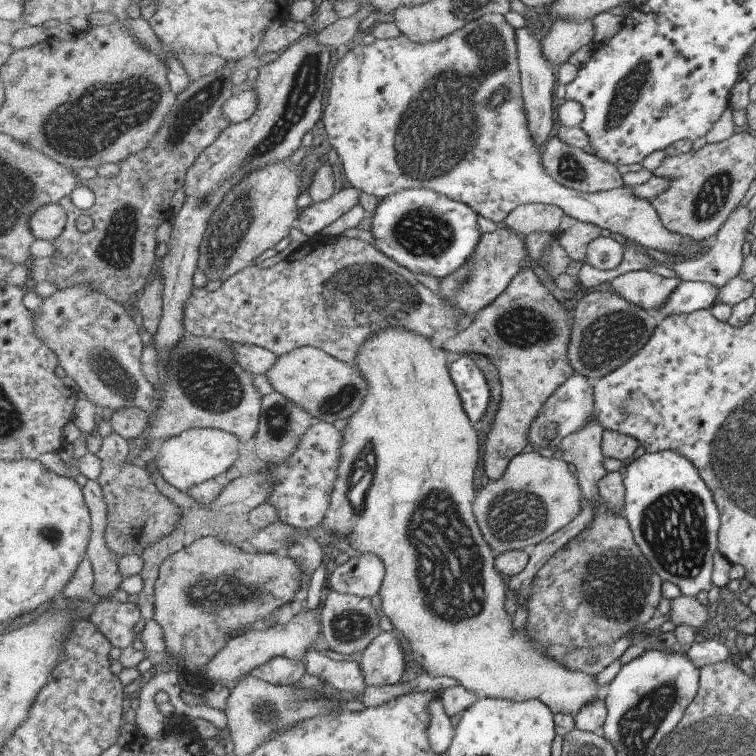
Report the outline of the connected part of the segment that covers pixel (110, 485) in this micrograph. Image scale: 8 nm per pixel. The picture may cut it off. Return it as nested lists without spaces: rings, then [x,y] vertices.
[[[111,432],[109,436],[105,436],[102,438],[102,450],[96,454],[97,456],[100,456],[103,460],[104,470],[103,475],[100,476],[100,480],[97,480],[98,484],[102,488],[104,500],[106,503],[106,521],[107,525],[105,528],[105,540],[106,545],[110,550],[112,550],[114,553],[118,553],[123,556],[128,556],[128,554],[140,554],[146,546],[150,546],[152,542],[158,540],[158,538],[162,538],[162,536],[168,536],[168,534],[172,534],[176,528],[178,528],[178,518],[180,518],[180,510],[183,512],[182,508],[179,508],[168,496],[165,496],[162,494],[162,492],[158,489],[158,486],[152,481],[152,477],[150,477],[150,474],[148,473],[148,470],[146,470],[145,463],[142,463],[141,461],[132,460],[130,461],[130,454],[132,454],[132,446],[130,446],[130,442],[128,442],[127,438],[124,438],[124,436],[120,436],[120,434],[117,434],[116,432]]]

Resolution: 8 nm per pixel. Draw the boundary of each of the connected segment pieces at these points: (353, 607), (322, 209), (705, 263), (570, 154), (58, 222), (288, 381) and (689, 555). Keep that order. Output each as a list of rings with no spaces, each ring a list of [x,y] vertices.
[[[332,591],[322,605],[321,614],[326,645],[336,652],[343,654],[359,653],[363,656],[370,644],[384,633],[380,628],[380,615],[384,615],[384,612],[382,609],[378,611],[372,606],[370,597]]]
[[[351,187],[340,191],[330,200],[314,203],[299,216],[299,226],[303,234],[314,239],[324,228],[334,224],[340,216],[350,212],[360,204],[362,189]]]
[[[747,206],[739,210],[735,209],[722,225],[722,228],[714,235],[715,243],[713,246],[702,257],[691,261],[674,262],[668,264],[668,267],[674,270],[684,281],[706,281],[721,289],[740,272],[743,262],[742,245],[744,244],[744,235],[748,232],[748,226],[750,226],[750,212]]]
[[[557,135],[546,144],[543,156],[549,173],[570,189],[594,194],[624,186],[623,174],[613,164],[603,161],[596,155],[586,153],[582,149],[571,148],[568,144],[564,144]]]
[[[50,203],[39,208],[30,218],[29,225],[37,239],[54,241],[64,232],[64,226],[69,223],[66,209],[59,203]]]
[[[302,347],[282,355],[267,376],[278,392],[312,413],[318,422],[348,421],[362,408],[369,390],[368,381],[352,363],[316,347]]]
[[[672,451],[646,453],[639,460],[624,465],[623,473],[625,495],[622,514],[628,520],[641,551],[649,559],[650,566],[662,582],[676,584],[682,595],[695,597],[698,592],[708,591],[713,584],[713,558],[719,550],[717,532],[720,515],[701,473],[688,458]]]

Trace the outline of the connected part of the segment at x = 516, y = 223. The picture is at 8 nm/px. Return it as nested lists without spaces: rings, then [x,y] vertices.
[[[532,203],[522,205],[507,216],[505,222],[515,233],[523,237],[538,232],[549,232],[557,236],[562,232],[562,224],[567,212],[556,205]]]

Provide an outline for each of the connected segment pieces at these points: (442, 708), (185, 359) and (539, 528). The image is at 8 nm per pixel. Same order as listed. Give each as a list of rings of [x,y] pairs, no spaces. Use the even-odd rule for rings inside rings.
[[[443,695],[436,697],[429,704],[431,723],[429,726],[430,742],[437,754],[448,754],[455,739],[457,728],[452,724],[452,718],[448,714]]]
[[[188,335],[171,353],[170,363],[161,358],[155,342],[146,346],[143,355],[146,378],[163,392],[158,410],[153,413],[157,418],[154,430],[148,434],[154,442],[198,427],[233,432],[242,442],[255,438],[261,423],[264,396],[256,388],[256,375],[250,374],[238,362],[229,342]]]
[[[531,448],[512,460],[509,470],[500,480],[490,482],[482,488],[478,493],[475,512],[486,540],[491,544],[496,554],[501,555],[508,551],[537,546],[556,532],[561,531],[580,514],[584,498],[586,496],[581,488],[581,481],[573,466],[563,458],[547,458],[542,456],[539,450]]]

